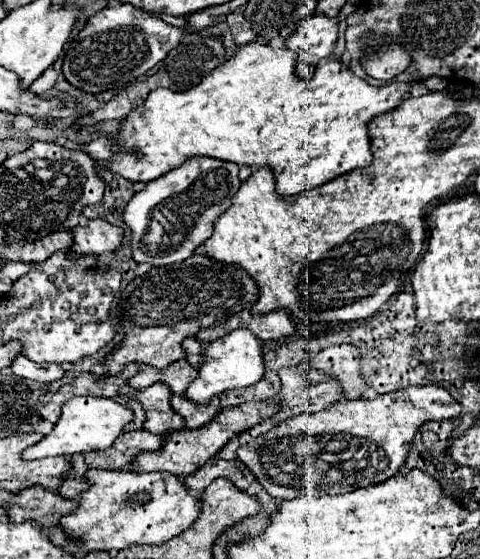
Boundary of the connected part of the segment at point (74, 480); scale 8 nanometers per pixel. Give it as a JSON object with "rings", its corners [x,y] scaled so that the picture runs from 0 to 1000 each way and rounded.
{"rings":[[[144,846],[140,857],[135,857],[135,864],[123,871],[123,886],[131,886],[135,893],[152,893],[152,889],[160,889],[165,882],[181,878],[185,868],[181,868],[181,860],[177,860],[173,853],[177,853],[177,850]]]}

